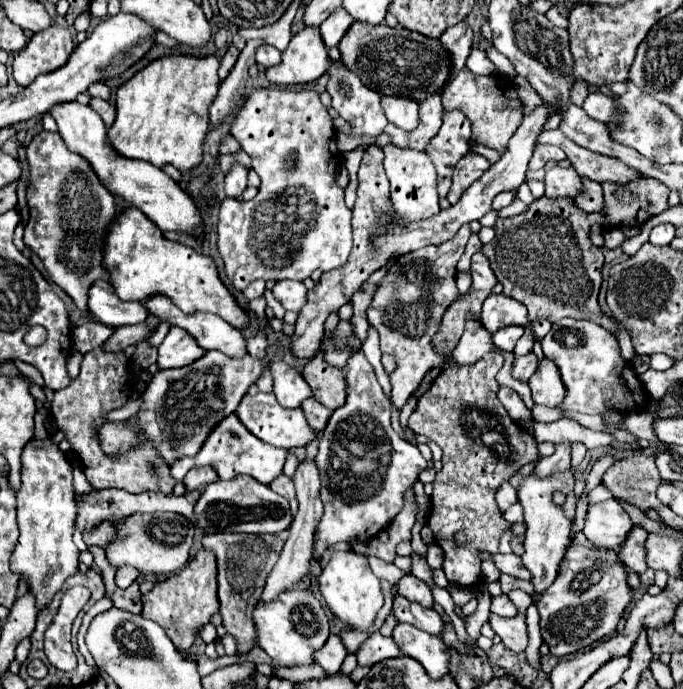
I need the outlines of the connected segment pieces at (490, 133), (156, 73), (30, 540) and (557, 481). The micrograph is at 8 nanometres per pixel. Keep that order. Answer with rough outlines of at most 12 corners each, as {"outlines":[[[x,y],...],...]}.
{"outlines":[[[462,68],[442,92],[472,138],[504,152],[524,116],[514,84]],[[164,56],[116,90],[110,146],[202,162],[214,56]],[[52,438],[20,456],[10,558],[42,610],[78,572],[72,466]],[[572,470],[522,478],[528,526],[524,564],[536,592],[558,574],[572,522],[554,492],[574,490]]]}

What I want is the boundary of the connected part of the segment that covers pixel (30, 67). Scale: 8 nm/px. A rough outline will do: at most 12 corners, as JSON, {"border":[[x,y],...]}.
{"border":[[70,30],[36,32],[14,58],[14,80],[28,86],[64,66]]}

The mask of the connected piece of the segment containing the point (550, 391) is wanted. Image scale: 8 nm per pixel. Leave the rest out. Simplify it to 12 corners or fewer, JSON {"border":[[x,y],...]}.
{"border":[[540,360],[528,384],[536,404],[558,406],[566,398],[558,366]]}

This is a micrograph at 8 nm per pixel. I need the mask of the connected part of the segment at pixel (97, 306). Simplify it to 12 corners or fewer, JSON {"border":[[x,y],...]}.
{"border":[[104,280],[90,288],[88,308],[112,328],[142,324],[142,302],[120,300]]}

